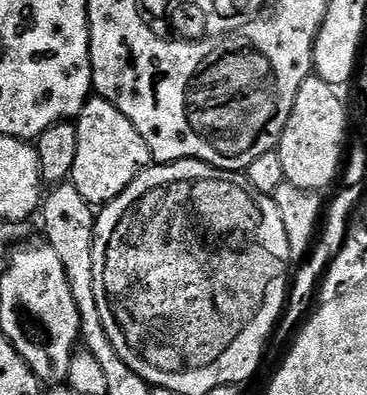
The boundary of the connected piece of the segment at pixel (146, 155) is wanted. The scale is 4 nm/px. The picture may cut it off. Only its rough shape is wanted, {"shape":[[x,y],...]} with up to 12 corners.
{"shape":[[85,103],[69,181],[93,207],[152,164],[137,127]]}

